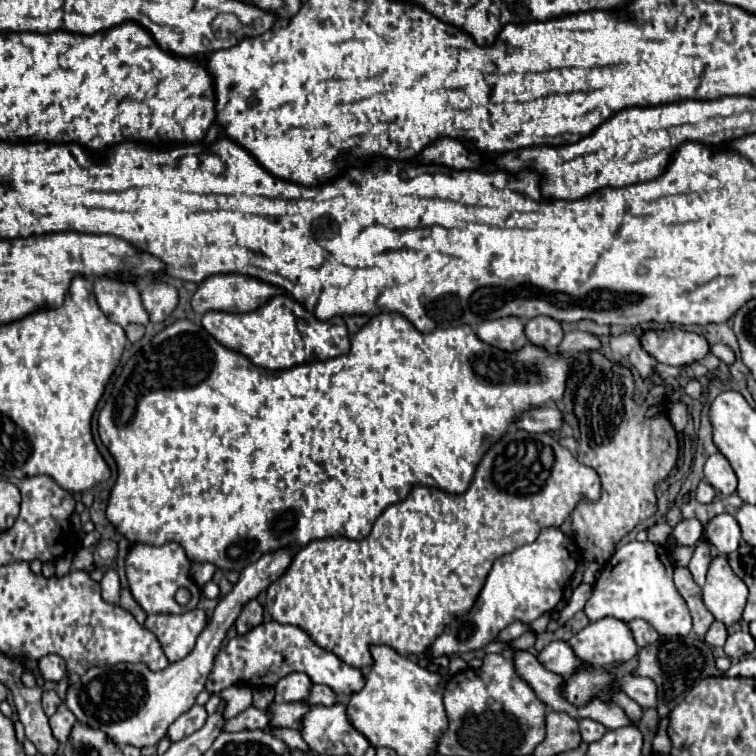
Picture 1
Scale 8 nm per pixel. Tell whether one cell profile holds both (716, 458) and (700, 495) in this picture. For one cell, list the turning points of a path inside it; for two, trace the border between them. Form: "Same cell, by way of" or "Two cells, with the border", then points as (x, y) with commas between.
Two cells, with the border (702, 478), (704, 480), (707, 480), (716, 489), (718, 495)

